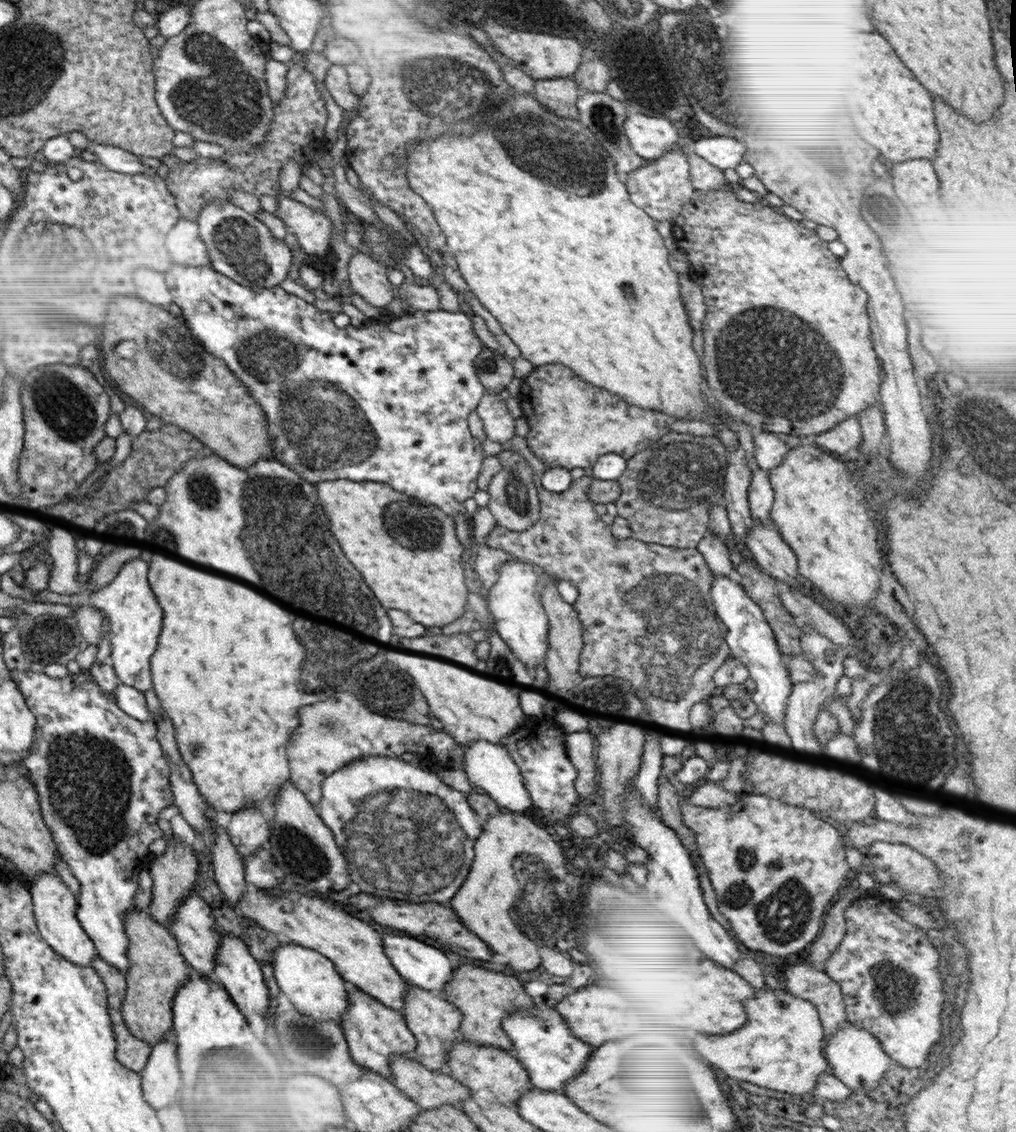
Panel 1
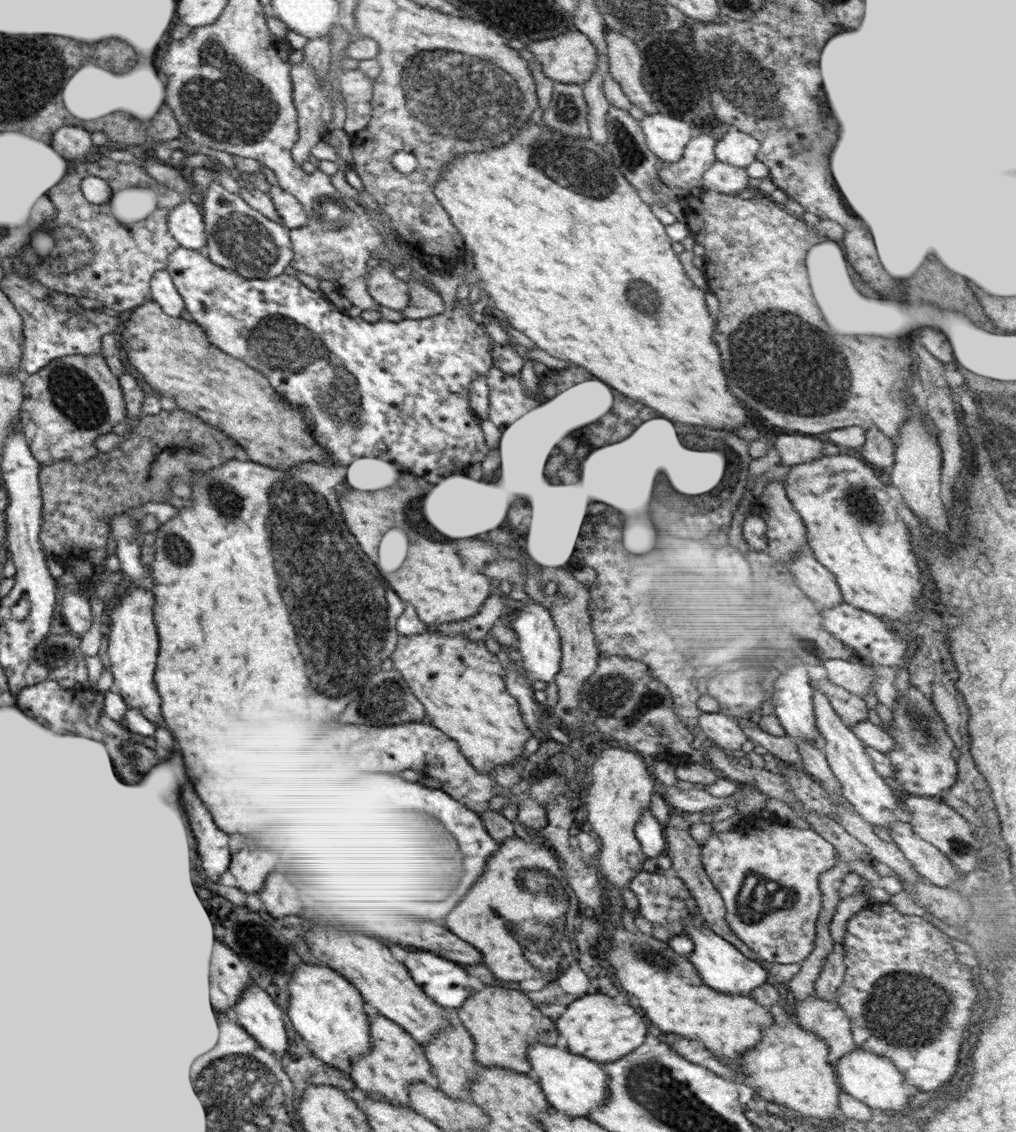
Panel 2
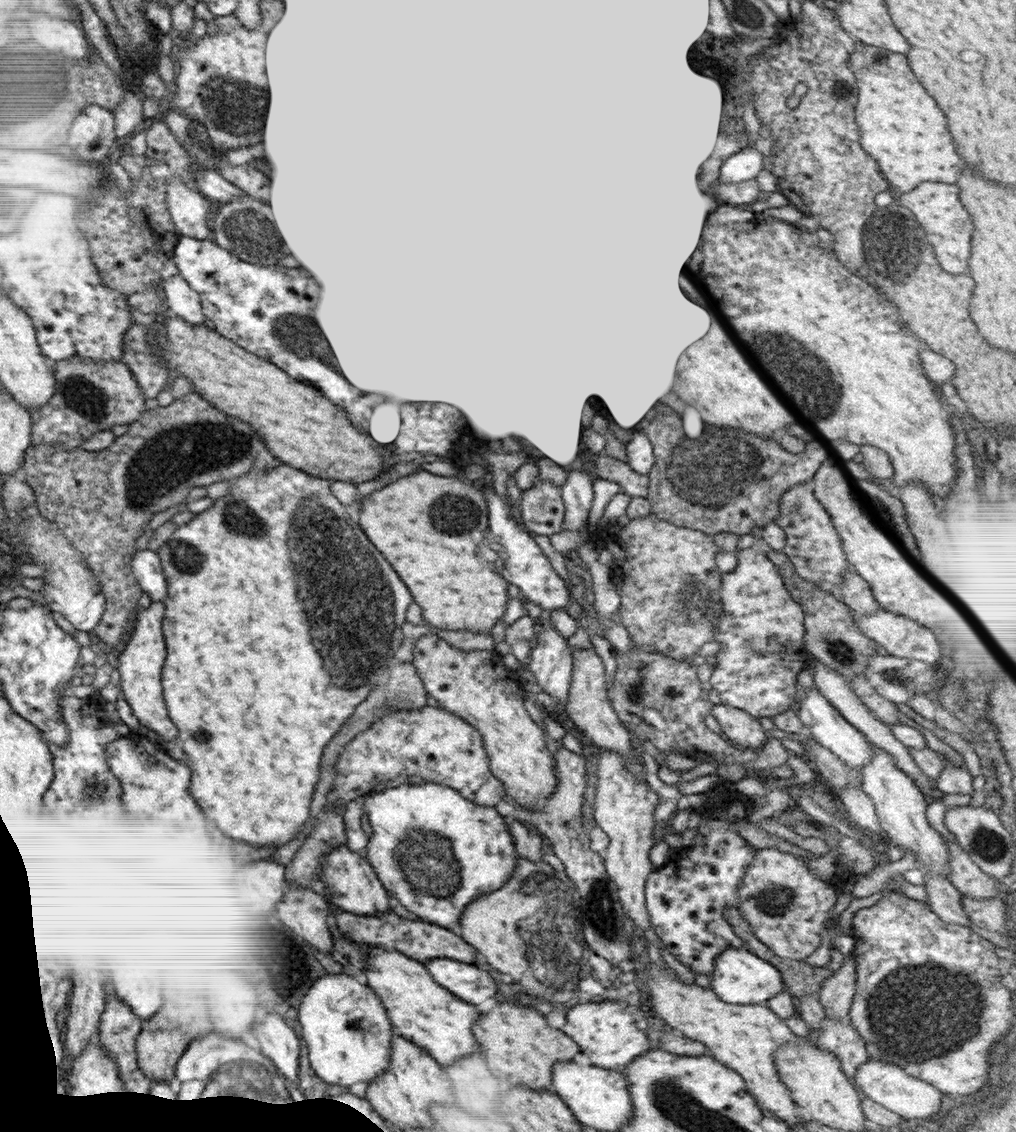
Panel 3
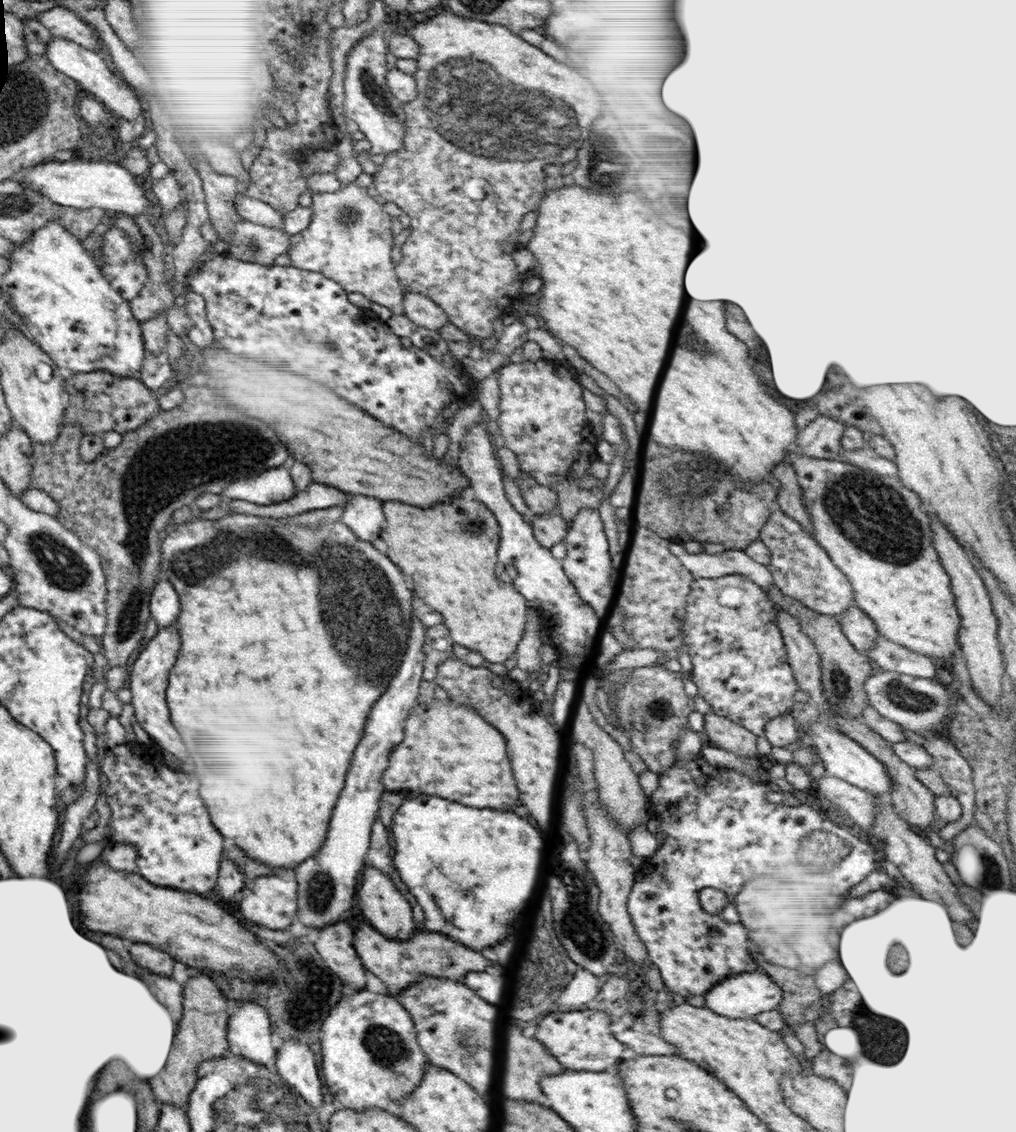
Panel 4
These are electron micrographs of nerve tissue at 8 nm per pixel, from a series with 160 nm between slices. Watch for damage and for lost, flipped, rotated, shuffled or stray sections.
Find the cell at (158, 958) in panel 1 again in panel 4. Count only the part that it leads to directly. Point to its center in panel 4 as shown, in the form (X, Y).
(203, 1036)

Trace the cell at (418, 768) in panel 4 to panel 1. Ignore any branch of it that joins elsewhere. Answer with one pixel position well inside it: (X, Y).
(330, 734)

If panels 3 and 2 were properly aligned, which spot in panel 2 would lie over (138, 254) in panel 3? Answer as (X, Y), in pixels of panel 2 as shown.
(132, 259)

